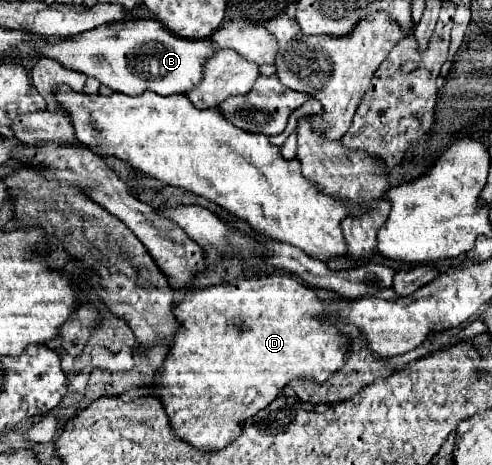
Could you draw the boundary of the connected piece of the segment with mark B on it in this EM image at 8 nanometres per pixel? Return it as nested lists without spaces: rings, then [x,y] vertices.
[[[153,19],[101,25],[93,31],[75,35],[71,39],[61,39],[43,47],[43,57],[55,59],[69,71],[85,73],[99,79],[113,91],[129,95],[141,95],[145,89],[151,89],[159,95],[189,91],[189,87],[201,81],[203,63],[213,53],[215,49],[209,39],[183,39]]]

